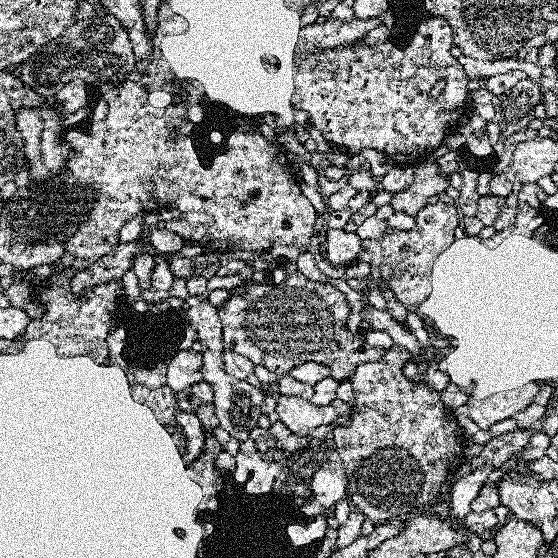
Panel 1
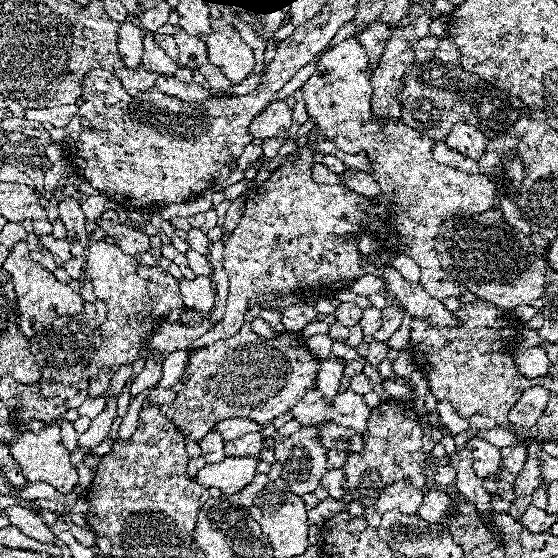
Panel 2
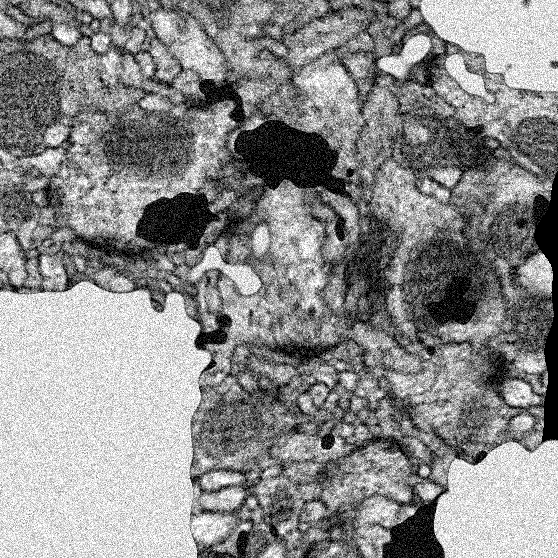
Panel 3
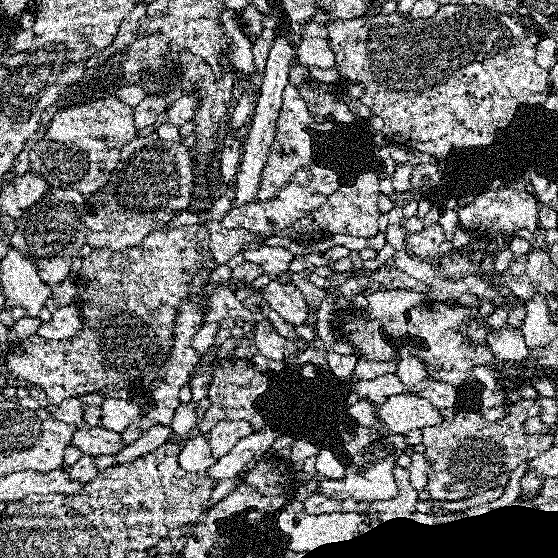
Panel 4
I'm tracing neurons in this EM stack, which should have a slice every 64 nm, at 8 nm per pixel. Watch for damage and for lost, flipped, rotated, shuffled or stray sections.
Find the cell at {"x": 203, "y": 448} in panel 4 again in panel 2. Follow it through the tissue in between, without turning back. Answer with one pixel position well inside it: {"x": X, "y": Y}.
{"x": 435, "y": 506}

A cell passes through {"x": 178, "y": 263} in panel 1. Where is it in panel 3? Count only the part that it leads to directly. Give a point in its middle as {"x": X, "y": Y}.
{"x": 323, "y": 374}

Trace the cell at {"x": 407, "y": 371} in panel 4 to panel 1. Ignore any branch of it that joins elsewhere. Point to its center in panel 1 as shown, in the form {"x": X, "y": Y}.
{"x": 325, "y": 392}

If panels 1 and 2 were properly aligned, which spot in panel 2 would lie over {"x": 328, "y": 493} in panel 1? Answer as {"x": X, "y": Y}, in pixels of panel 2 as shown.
{"x": 209, "y": 553}

